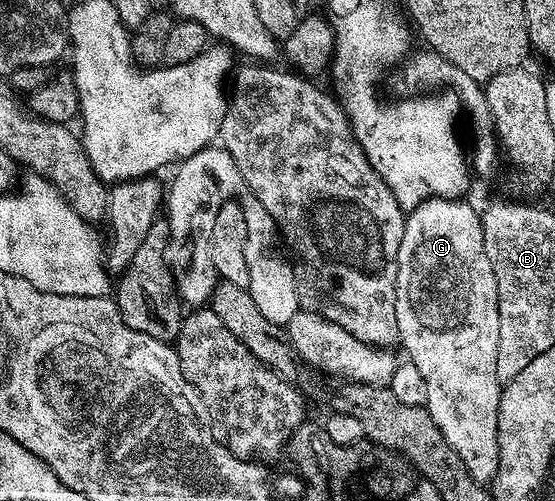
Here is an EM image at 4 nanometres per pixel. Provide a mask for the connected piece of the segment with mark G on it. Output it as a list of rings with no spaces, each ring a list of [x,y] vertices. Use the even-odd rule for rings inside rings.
[[[429,197],[415,209],[406,213],[404,239],[400,239],[398,266],[396,267],[396,327],[401,348],[406,348],[405,356],[420,371],[424,384],[428,387],[428,399],[424,408],[430,412],[436,427],[448,439],[452,451],[464,459],[464,467],[468,467],[468,475],[480,483],[493,482],[498,470],[498,416],[500,415],[500,395],[504,382],[496,375],[496,343],[500,343],[500,307],[498,306],[498,280],[496,271],[492,271],[492,263],[488,263],[488,251],[484,251],[484,231],[482,218],[477,208],[473,209],[466,199],[449,197]]]

